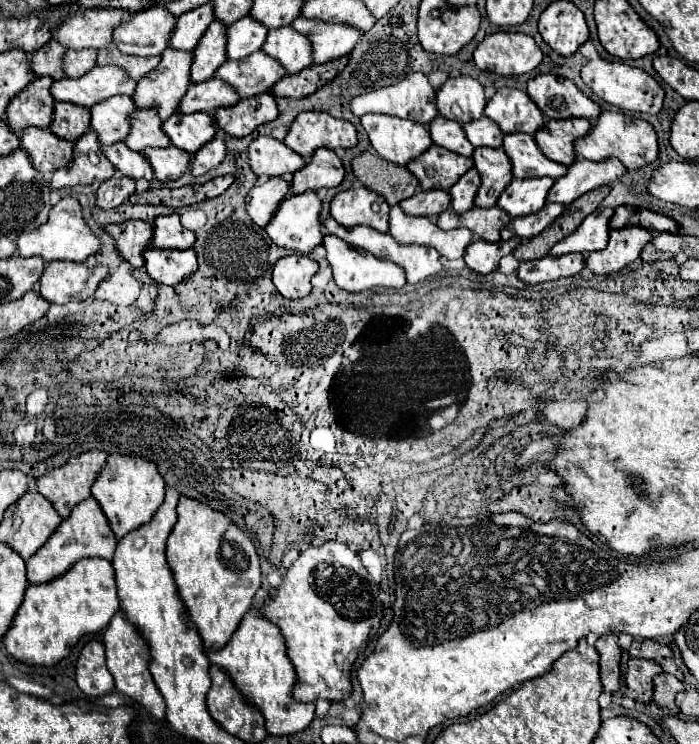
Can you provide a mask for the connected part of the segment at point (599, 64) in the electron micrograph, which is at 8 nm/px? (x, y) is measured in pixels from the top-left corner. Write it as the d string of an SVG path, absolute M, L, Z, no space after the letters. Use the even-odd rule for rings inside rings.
M587 41L581 49L581 55L585 57L585 63L581 67L581 79L583 83L603 101L623 109L623 111L635 111L635 113L651 113L651 115L657 115L663 107L663 89L661 85L651 77L647 75L643 69L637 69L637 67L629 67L621 61L605 61L599 57L597 49L593 47L591 41Z

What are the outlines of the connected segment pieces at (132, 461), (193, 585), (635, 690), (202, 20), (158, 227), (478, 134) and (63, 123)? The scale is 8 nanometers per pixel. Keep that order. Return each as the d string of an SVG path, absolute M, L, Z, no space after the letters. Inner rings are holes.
M113 453L107 457L101 475L95 479L95 485L91 487L91 493L99 501L103 513L107 515L113 533L117 535L117 539L121 539L123 535L141 527L153 517L157 507L163 503L165 481L153 461L135 455Z
M181 495L177 523L167 541L167 563L205 647L221 649L261 587L261 565L253 541L221 511Z
M629 659L625 675L625 697L631 697L641 703L649 703L653 697L653 677L663 669L649 659Z
M211 1L207 5L201 5L199 9L183 13L177 19L175 33L171 35L169 47L173 47L173 49L189 49L189 51L195 49L195 45L199 43L199 39L203 37L205 29L211 25L213 19L215 19L215 15L213 15Z
M167 215L155 219L155 233L151 247L157 249L191 249L195 245L195 233L181 225L179 215Z
M489 117L469 121L467 125L463 125L463 129L465 129L465 135L473 147L501 147L503 145L505 133Z
M65 101L55 103L55 115L49 129L63 139L77 141L77 137L89 129L89 109Z

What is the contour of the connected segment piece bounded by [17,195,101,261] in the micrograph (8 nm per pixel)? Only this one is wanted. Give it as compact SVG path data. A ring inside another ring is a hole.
M63 197L49 215L49 221L41 227L37 227L35 231L25 231L19 237L17 243L17 253L23 257L31 257L31 255L39 255L45 261L55 261L55 259L67 259L67 261L85 261L89 255L95 255L101 249L101 241L97 235L93 235L93 231L87 227L85 219L83 219L83 211L81 205L75 197Z

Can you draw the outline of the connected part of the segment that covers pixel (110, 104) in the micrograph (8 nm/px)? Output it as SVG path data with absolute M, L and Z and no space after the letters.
M115 95L91 107L91 129L97 131L103 145L113 145L127 137L135 111L137 107L133 97Z

